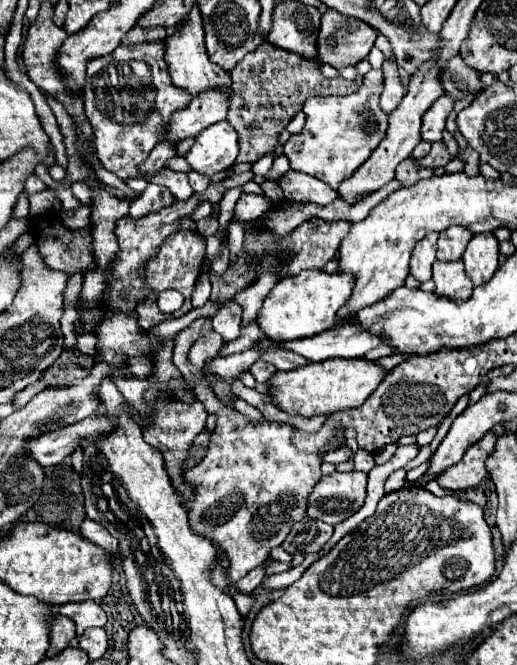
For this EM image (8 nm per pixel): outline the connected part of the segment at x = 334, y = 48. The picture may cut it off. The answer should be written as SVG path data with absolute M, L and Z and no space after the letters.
M335 10L321 16L319 32L319 62L333 68L355 66L371 52L377 32L361 20L347 18Z

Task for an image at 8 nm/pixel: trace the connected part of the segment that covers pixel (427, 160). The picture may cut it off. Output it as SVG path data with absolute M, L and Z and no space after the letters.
M435 142L429 156L425 156L423 160L419 160L421 166L425 168L437 168L437 166L445 166L449 160L451 160L451 152L447 150L447 146L443 142Z

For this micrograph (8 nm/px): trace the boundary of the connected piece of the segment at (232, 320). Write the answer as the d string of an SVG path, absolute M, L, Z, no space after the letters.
M237 302L225 304L219 308L219 312L211 318L213 320L213 330L219 332L227 342L239 338L239 326L241 326L241 316L243 308Z

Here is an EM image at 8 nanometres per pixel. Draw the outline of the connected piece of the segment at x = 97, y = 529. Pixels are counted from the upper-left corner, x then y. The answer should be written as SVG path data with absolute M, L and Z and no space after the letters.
M85 518L79 530L81 530L81 536L83 536L83 538L87 538L87 540L91 540L91 542L95 542L95 544L101 544L101 548L107 548L109 552L119 550L119 548L117 548L117 540L115 540L99 522L95 522L95 520L91 520L91 518Z

